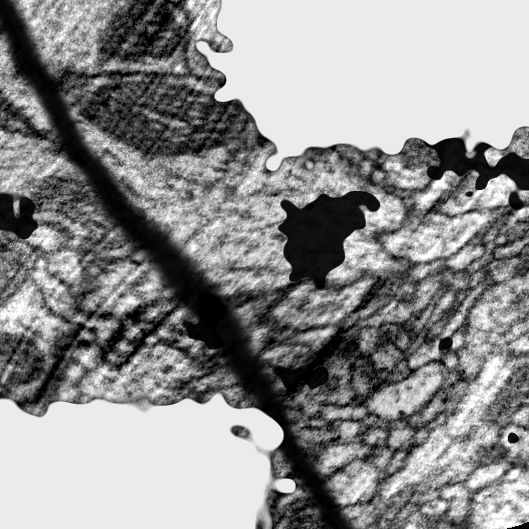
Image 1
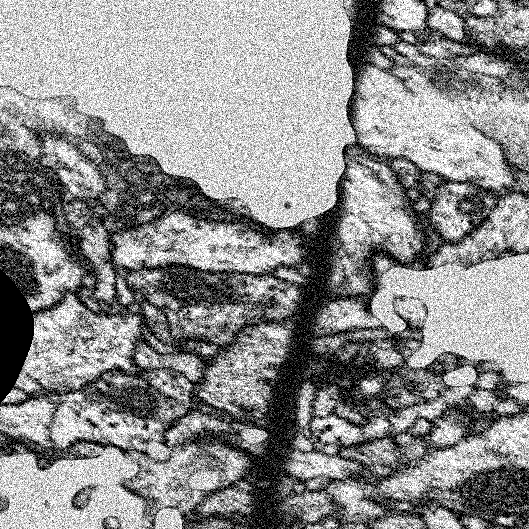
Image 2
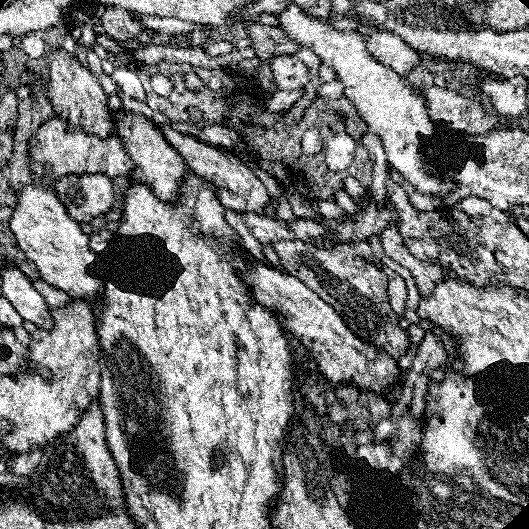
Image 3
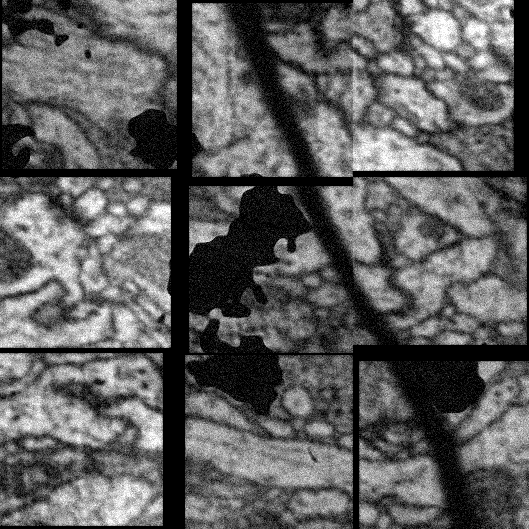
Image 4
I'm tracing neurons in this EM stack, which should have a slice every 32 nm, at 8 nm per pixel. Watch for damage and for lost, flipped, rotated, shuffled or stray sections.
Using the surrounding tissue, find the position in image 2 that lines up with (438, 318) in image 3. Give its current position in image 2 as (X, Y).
(115, 325)

